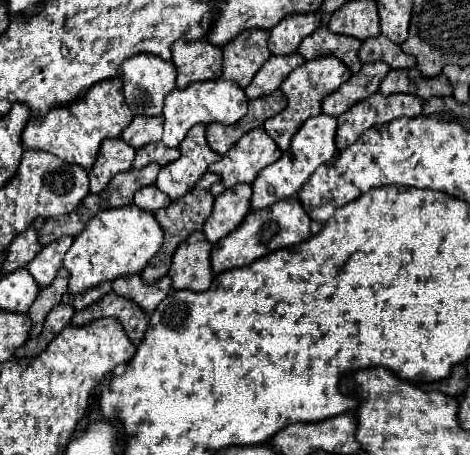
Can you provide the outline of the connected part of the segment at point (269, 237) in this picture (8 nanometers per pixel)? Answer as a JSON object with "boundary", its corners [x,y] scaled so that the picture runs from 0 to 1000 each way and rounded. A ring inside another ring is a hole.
{"boundary":[[[630,433],[600,437],[596,446],[583,446],[570,459],[532,464],[523,473],[523,481],[506,495],[506,503],[498,503],[489,516],[472,521],[472,530],[464,530],[451,543],[451,560],[447,560],[451,591],[464,604],[464,600],[489,596],[498,587],[519,587],[519,582],[532,582],[536,574],[562,565],[579,552],[634,538],[651,525],[660,525],[660,477],[655,477],[655,468],[647,464],[643,446]]]}

